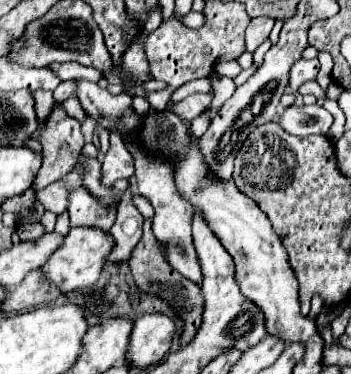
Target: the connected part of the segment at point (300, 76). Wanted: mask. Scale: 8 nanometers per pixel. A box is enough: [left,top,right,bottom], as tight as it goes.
[289,59,320,91]

